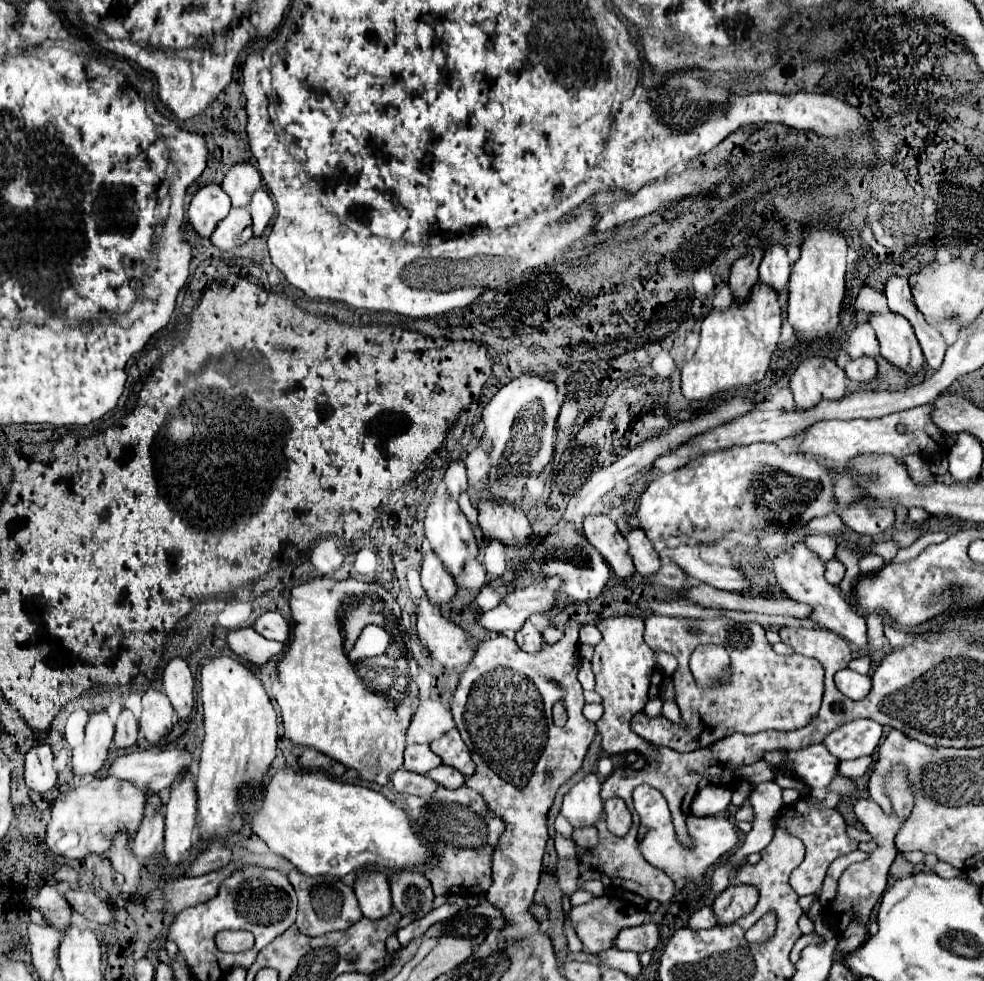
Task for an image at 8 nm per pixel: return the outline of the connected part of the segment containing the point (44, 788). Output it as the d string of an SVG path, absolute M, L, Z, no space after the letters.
M38 744L26 754L24 780L26 786L38 794L44 794L56 786L56 772L52 768L52 750L48 744Z

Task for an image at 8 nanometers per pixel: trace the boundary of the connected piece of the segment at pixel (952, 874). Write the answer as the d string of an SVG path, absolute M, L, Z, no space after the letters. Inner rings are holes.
M944 862L936 864L936 868L932 868L932 870L942 878L960 878L960 876L964 876L964 872L956 870L956 868L952 868L950 864L944 864Z

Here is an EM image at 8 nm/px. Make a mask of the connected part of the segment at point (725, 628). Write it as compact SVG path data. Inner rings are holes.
M650 616L646 618L646 630L644 630L644 640L654 652L668 652L678 660L678 670L672 676L676 684L676 702L680 706L684 722L688 722L688 730L682 730L680 726L672 724L666 718L648 718L644 712L636 714L630 722L630 728L644 738L646 742L654 746L666 746L678 752L692 752L696 748L712 746L714 742L730 736L734 733L754 734L767 730L791 731L804 728L812 716L818 714L820 702L822 702L822 692L824 692L824 668L818 660L796 654L796 656L778 656L772 646L768 644L764 636L764 628L754 622L734 622L728 618L718 618L718 620L690 620L690 618L670 618L670 616ZM698 644L718 644L728 650L730 654L730 668L728 668L728 680L722 686L700 686L690 668L688 660L690 654Z

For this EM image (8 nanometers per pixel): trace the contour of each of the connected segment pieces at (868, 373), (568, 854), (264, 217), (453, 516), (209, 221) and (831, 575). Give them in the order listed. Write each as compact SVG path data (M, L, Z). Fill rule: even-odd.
M864 356L864 358L858 358L858 360L850 360L844 370L846 370L846 376L848 376L850 380L856 380L856 382L860 382L860 384L872 382L872 380L876 378L876 372L878 372L876 360L866 358L866 356Z
M556 836L556 852L558 852L558 860L566 860L566 858L574 858L576 850L574 850L574 842L566 840L562 836Z
M260 188L260 192L256 192L256 196L252 198L250 214L252 214L252 234L262 236L262 232L266 230L266 226L274 216L274 202L270 200L264 188Z
M434 496L432 502L428 504L428 510L426 510L424 532L426 532L426 538L430 542L430 548L438 554L438 558L444 564L444 568L454 578L460 576L460 572L466 566L466 562L478 558L478 544L476 544L476 538L472 534L472 526L468 524L468 520L462 514L462 510L460 510L456 500L448 500L446 496Z
M208 184L196 192L188 208L188 226L200 236L210 238L218 222L230 212L228 194L218 184Z
M840 560L826 562L826 580L830 584L840 584L840 580L844 578L844 574L846 574L846 568L844 568L844 564Z

